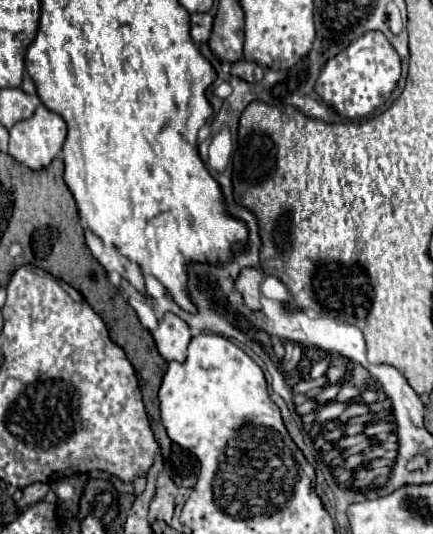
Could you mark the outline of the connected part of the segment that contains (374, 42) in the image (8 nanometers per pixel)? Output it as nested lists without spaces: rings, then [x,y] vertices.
[[[372,30],[362,34],[340,54],[324,62],[324,66],[320,68],[320,76],[314,84],[314,92],[322,100],[326,100],[336,114],[344,116],[346,120],[364,118],[386,104],[390,94],[398,88],[400,74],[402,70],[398,52],[392,48],[392,44],[382,32]]]

